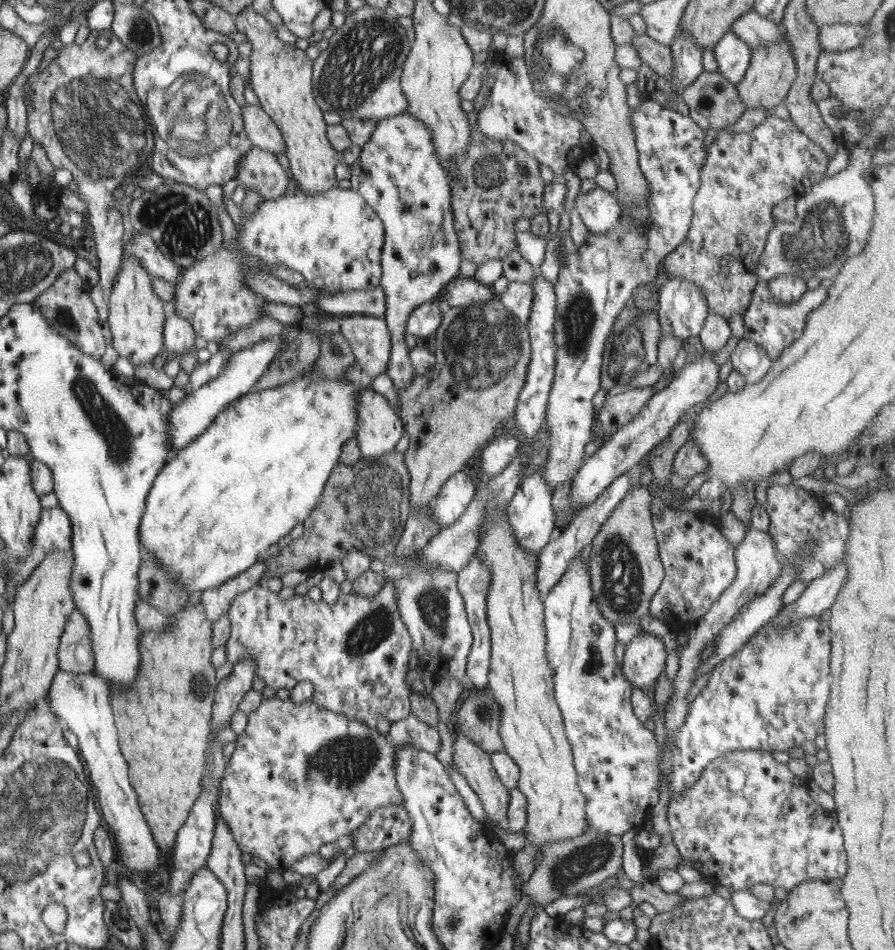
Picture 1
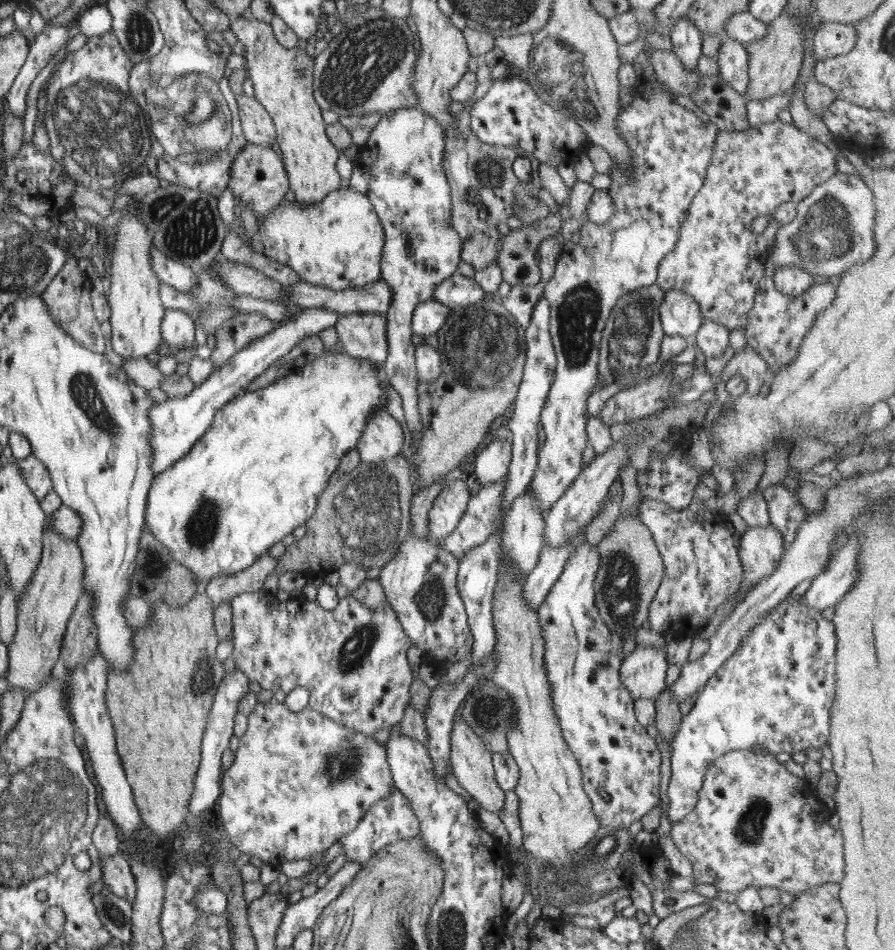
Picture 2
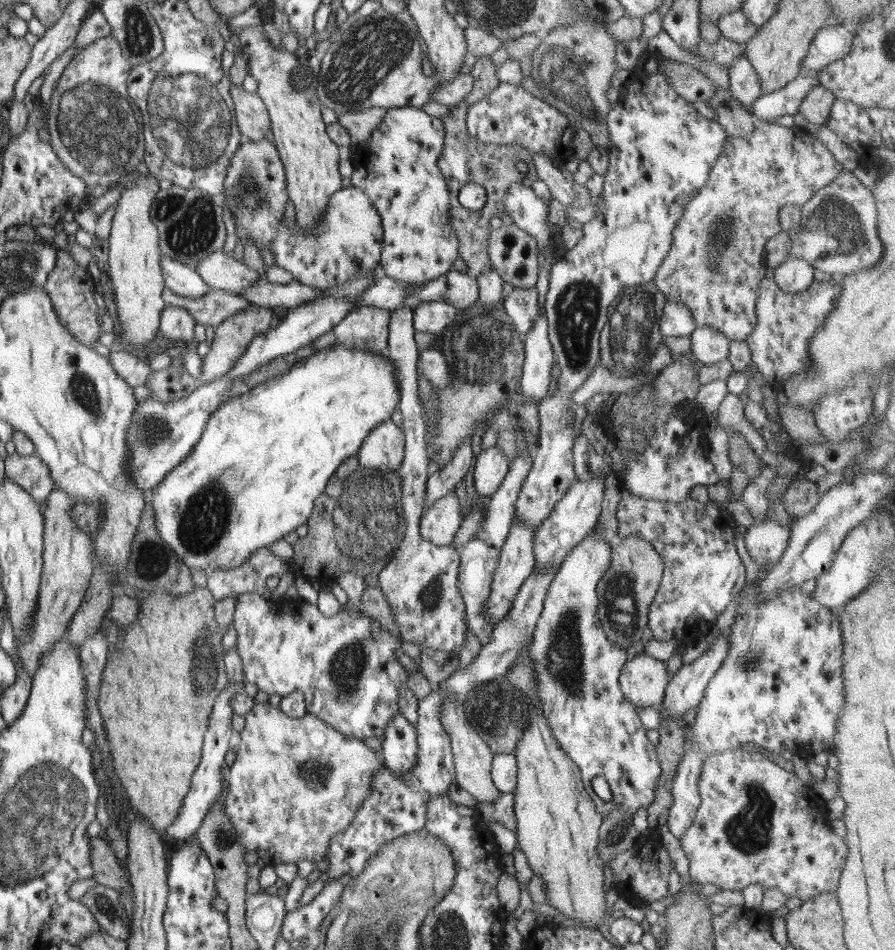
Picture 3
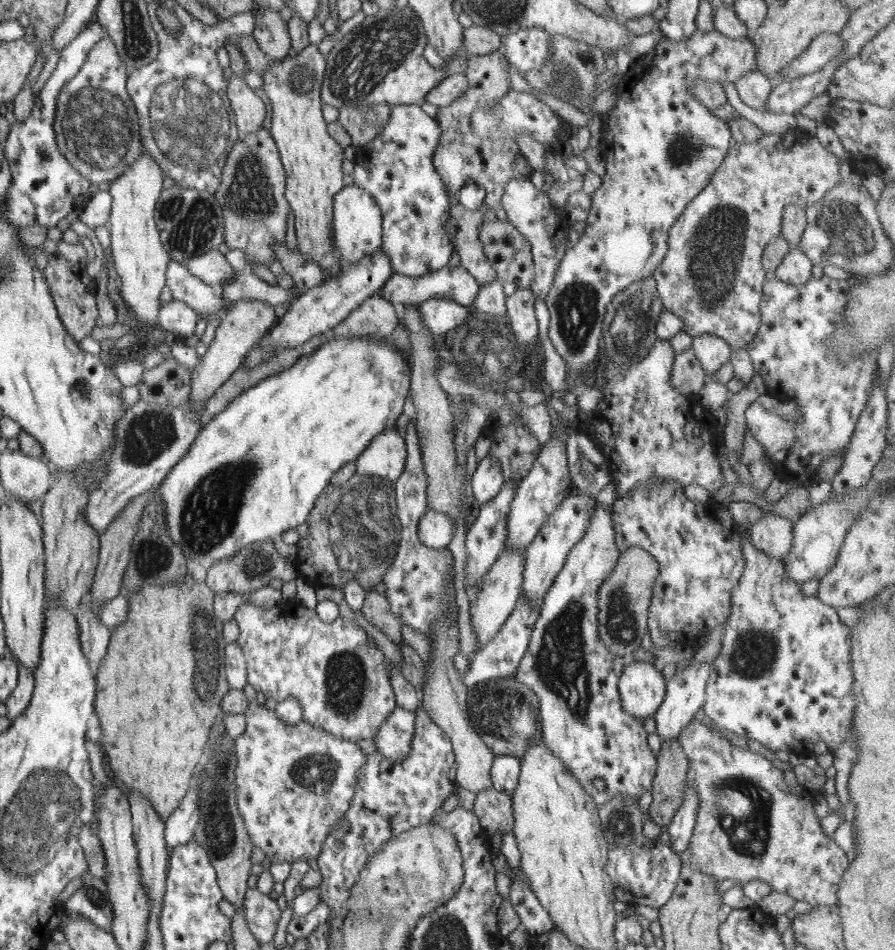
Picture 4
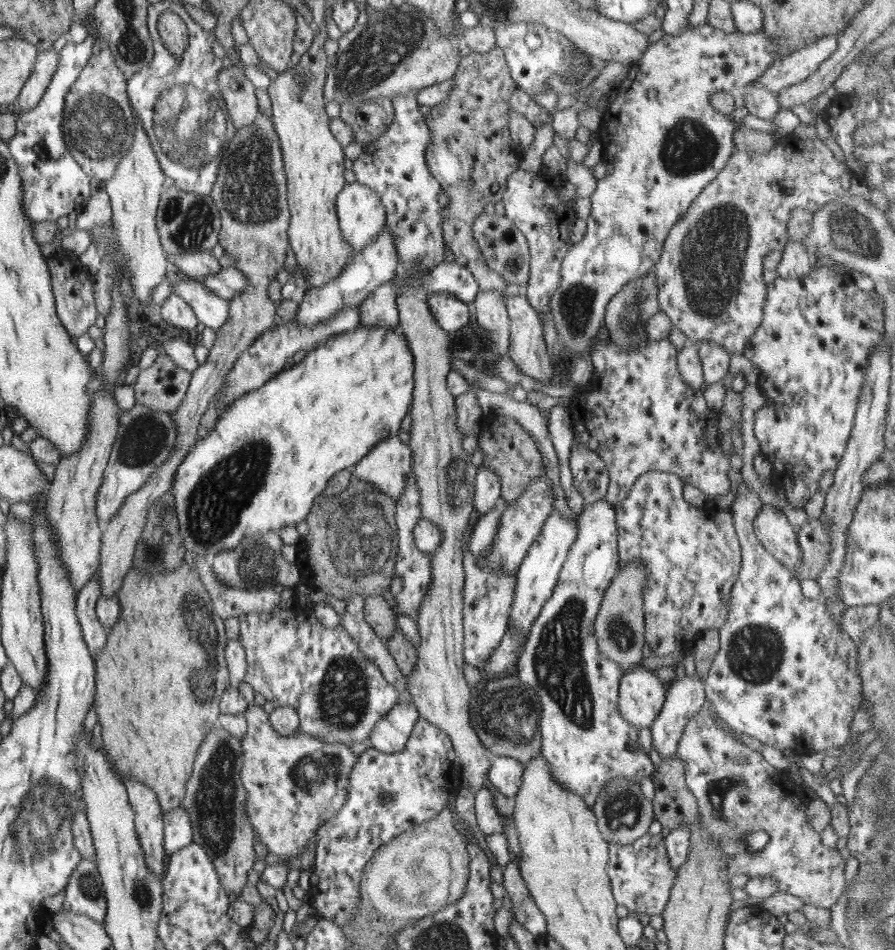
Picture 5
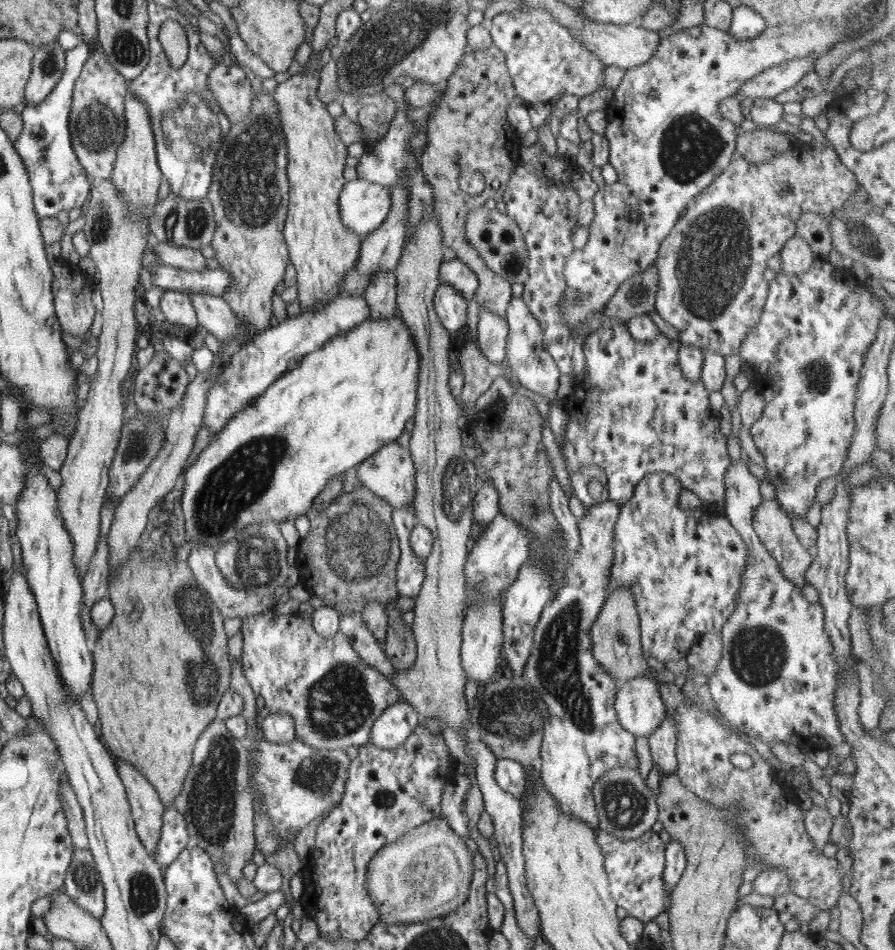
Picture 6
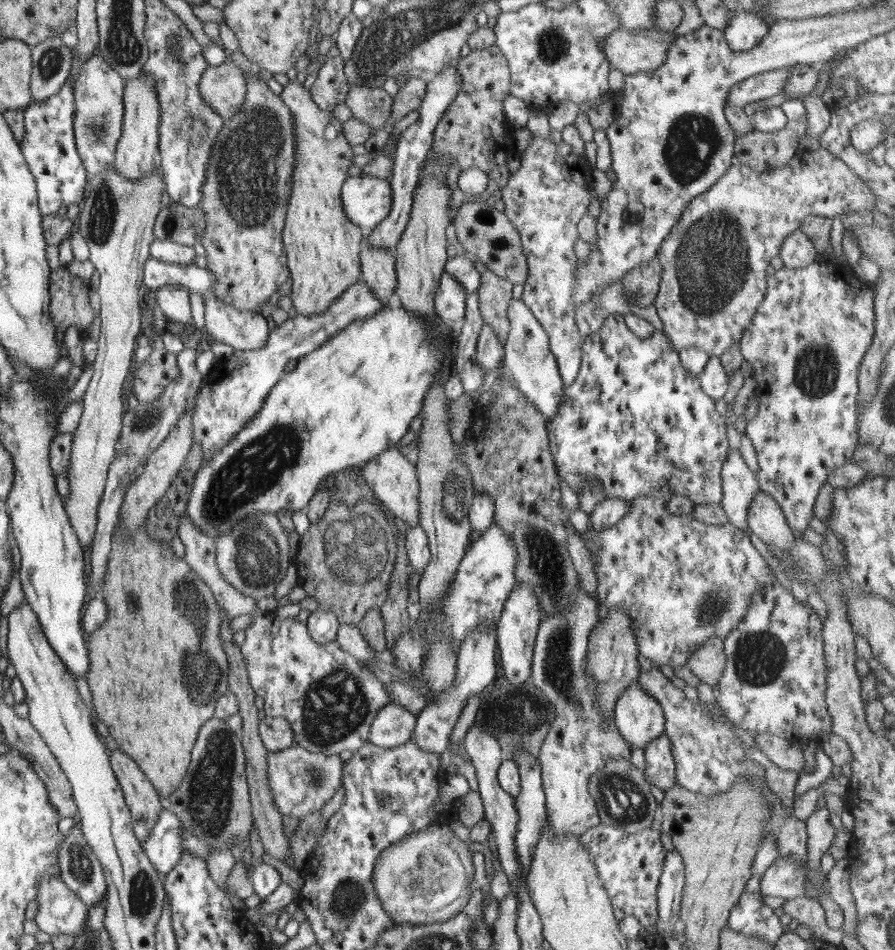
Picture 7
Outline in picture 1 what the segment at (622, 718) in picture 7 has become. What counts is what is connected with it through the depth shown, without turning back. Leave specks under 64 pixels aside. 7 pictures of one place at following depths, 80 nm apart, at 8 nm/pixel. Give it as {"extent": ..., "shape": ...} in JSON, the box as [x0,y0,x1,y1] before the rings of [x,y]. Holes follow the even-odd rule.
{"extent":[620,630,666,688],"shape":[[[643,630],[626,645],[620,674],[634,688],[655,688],[655,680],[666,668],[666,656],[664,643]]]}

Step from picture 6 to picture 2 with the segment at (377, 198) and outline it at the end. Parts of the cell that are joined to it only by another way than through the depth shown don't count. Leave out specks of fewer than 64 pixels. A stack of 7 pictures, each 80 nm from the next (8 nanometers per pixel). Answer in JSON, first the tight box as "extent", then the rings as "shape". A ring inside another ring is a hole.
{"extent":[258,187,385,291],"shape":[[[348,187],[346,189],[339,188],[338,190],[329,192],[320,202],[312,203],[309,205],[301,205],[296,199],[294,202],[282,199],[278,207],[274,207],[273,211],[269,212],[269,215],[265,216],[265,219],[258,221],[258,234],[260,234],[260,244],[264,246],[263,252],[272,260],[276,260],[281,265],[290,266],[300,277],[300,279],[308,284],[316,285],[318,287],[324,287],[335,291],[343,291],[346,289],[362,287],[366,284],[376,282],[381,279],[381,252],[385,243],[385,232],[381,225],[381,220],[374,210],[373,204],[369,201],[369,198],[358,192],[357,190]]]}

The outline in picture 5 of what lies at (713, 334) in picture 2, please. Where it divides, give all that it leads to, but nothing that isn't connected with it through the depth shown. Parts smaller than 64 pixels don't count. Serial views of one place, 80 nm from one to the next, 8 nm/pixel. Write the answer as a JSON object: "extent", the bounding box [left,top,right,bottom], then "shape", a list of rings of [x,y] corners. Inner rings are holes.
{"extent":[698,342,730,386],"shape":[[[699,342],[698,357],[703,369],[704,386],[716,384],[722,378],[727,377],[730,354],[726,352],[726,348],[722,348],[720,344],[714,342]]]}

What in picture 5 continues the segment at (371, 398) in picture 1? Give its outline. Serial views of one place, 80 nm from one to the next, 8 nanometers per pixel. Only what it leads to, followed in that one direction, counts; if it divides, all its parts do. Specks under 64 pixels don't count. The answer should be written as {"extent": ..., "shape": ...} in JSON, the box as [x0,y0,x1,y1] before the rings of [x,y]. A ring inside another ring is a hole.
{"extent":[352,436,413,500],"shape":[[[398,436],[374,445],[352,468],[354,478],[366,480],[381,494],[394,500],[402,494],[406,480],[413,473],[412,451]]]}

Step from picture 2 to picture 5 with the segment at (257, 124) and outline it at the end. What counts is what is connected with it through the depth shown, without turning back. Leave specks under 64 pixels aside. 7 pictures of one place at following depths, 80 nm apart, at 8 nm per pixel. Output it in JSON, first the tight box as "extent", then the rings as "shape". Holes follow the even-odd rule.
{"extent":[217,67,259,129],"shape":[[[224,67],[217,83],[227,106],[229,122],[236,129],[250,126],[259,113],[258,100],[254,84],[244,75],[244,67]]]}

